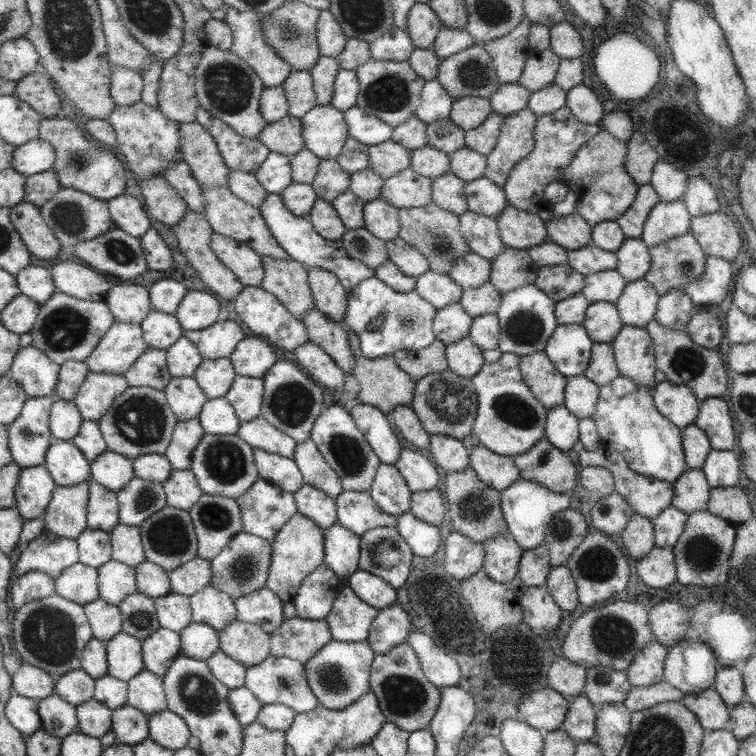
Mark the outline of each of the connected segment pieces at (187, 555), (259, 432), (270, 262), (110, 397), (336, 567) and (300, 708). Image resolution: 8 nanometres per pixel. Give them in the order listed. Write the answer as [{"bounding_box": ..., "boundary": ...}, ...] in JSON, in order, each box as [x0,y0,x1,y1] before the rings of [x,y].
[{"bounding_box":[141,505,198,571],"boundary":[[[167,505],[150,516],[141,526],[146,560],[168,571],[175,570],[198,556],[198,535],[190,511]]]},{"bounding_box":[238,416,298,459],"boundary":[[[262,416],[249,422],[242,422],[238,435],[254,448],[261,448],[291,459],[295,458],[298,442]]]},{"bounding_box":[262,256,316,321],"boundary":[[[263,256],[266,276],[262,287],[272,292],[286,305],[293,317],[303,321],[303,317],[316,307],[314,293],[310,287],[309,270],[298,260],[277,260]]]},{"bounding_box":[74,371,129,421],"boundary":[[[90,371],[74,403],[78,405],[84,420],[98,421],[129,388],[129,382],[123,374]]]},{"bounding_box":[325,523,362,578],"boundary":[[[341,523],[325,529],[326,564],[339,578],[349,578],[359,569],[362,555],[362,535],[345,528]]]},{"bounding_box":[246,655,320,714],"boundary":[[[269,655],[261,664],[248,667],[246,672],[246,687],[262,700],[263,704],[286,704],[294,708],[297,714],[314,711],[320,704],[319,699],[311,690],[307,680],[307,671],[302,661],[290,657]]]}]

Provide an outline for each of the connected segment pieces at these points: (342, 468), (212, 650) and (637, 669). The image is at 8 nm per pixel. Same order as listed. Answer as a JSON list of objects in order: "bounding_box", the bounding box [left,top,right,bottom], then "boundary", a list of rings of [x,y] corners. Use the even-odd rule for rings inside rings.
[{"bounding_box":[312,401,382,492],"boundary":[[[339,401],[330,402],[328,409],[318,416],[312,430],[312,439],[318,445],[318,450],[326,458],[327,463],[341,477],[345,491],[370,492],[382,462],[358,427],[354,416],[351,416],[350,411],[345,410]]]},{"bounding_box":[180,622,220,661],"boundary":[[[193,622],[180,635],[183,655],[206,661],[220,650],[220,631],[209,624]]]},{"bounding_box":[626,641,667,687],"boundary":[[[649,641],[626,668],[628,683],[643,687],[661,681],[666,651],[667,648],[657,641]]]}]

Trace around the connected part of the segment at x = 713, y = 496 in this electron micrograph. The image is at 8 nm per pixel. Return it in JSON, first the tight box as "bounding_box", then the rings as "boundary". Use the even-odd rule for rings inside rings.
{"bounding_box":[706,485,752,524],"boundary":[[[739,485],[710,488],[706,510],[733,524],[752,517],[747,496]]]}

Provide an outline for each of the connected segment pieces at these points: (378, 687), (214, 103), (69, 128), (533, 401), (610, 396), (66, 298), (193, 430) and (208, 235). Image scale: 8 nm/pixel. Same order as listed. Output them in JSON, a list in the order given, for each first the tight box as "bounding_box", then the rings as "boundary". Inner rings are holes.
[{"bounding_box":[370,641,442,733],"boundary":[[[408,641],[374,658],[370,686],[377,695],[386,720],[411,733],[429,728],[441,704],[442,689],[426,677],[422,661]]]},{"bounding_box":[196,45,269,139],"boundary":[[[213,45],[206,48],[197,70],[196,92],[199,104],[211,112],[213,117],[227,122],[241,136],[257,139],[269,124],[260,108],[264,88],[262,77],[243,57],[237,56],[232,50]]]},{"bounding_box":[40,118,127,201],"boundary":[[[45,118],[40,125],[40,138],[50,142],[55,147],[57,160],[52,168],[59,177],[63,187],[79,189],[91,193],[101,200],[110,201],[125,194],[127,176],[123,162],[113,154],[113,150],[103,150],[89,142],[83,134],[83,128],[67,118]]]},{"bounding_box":[471,353,549,458],"boundary":[[[503,353],[498,361],[495,361],[494,363],[485,363],[483,365],[482,371],[479,372],[478,376],[471,378],[475,386],[475,391],[478,393],[478,401],[479,401],[478,415],[476,418],[476,423],[474,424],[473,435],[478,438],[479,444],[485,445],[487,448],[490,448],[491,451],[498,453],[499,455],[509,456],[511,458],[530,452],[531,449],[545,436],[546,426],[548,423],[549,410],[546,407],[546,405],[544,405],[542,401],[540,401],[538,397],[536,397],[532,393],[532,391],[529,389],[529,386],[527,386],[525,379],[523,379],[523,373],[522,373],[522,369],[520,368],[520,362],[521,362],[521,356],[514,353]]]},{"bounding_box":[591,375,686,483],"boundary":[[[619,375],[610,384],[599,387],[598,410],[591,418],[607,448],[621,453],[633,472],[672,483],[686,469],[680,428],[657,412],[651,392],[652,388],[641,387]]]},{"bounding_box":[32,291,116,364],"boundary":[[[58,291],[40,308],[37,323],[32,330],[32,346],[43,351],[56,364],[68,361],[86,361],[98,348],[99,342],[114,327],[116,319],[106,301],[83,300]]]},{"bounding_box":[164,418,206,470],"boundary":[[[198,418],[178,421],[170,447],[164,455],[174,470],[187,470],[192,466],[195,449],[198,448],[206,429]]]},{"bounding_box":[173,209,246,304],"boundary":[[[188,209],[182,222],[173,227],[174,234],[179,242],[179,248],[194,270],[199,274],[202,282],[211,288],[211,291],[222,299],[225,304],[231,304],[237,296],[242,294],[246,287],[238,276],[217,256],[212,247],[212,236],[216,233],[210,221],[203,213]]]}]

